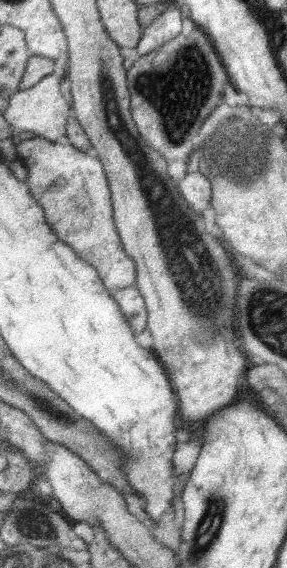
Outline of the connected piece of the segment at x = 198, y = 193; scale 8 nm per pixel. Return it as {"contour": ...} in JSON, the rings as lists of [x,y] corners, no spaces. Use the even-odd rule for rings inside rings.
{"contour":[[[188,172],[184,178],[176,180],[176,186],[180,190],[180,196],[186,200],[186,204],[196,212],[202,212],[212,200],[210,180],[202,172]]]}

